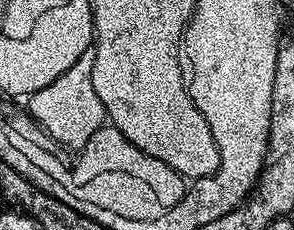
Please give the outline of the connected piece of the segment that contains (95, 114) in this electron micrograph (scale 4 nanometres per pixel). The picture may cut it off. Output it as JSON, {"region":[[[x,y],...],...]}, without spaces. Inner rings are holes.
{"region":[[[94,48],[87,49],[85,55],[81,55],[81,59],[77,59],[77,63],[69,67],[69,71],[65,71],[65,75],[53,79],[49,87],[41,87],[41,91],[37,91],[25,101],[28,109],[26,112],[32,122],[38,128],[40,125],[57,144],[72,151],[83,149],[85,143],[89,143],[93,131],[97,131],[107,121],[105,107],[101,99],[97,99],[97,90],[93,88],[94,58]]]}

